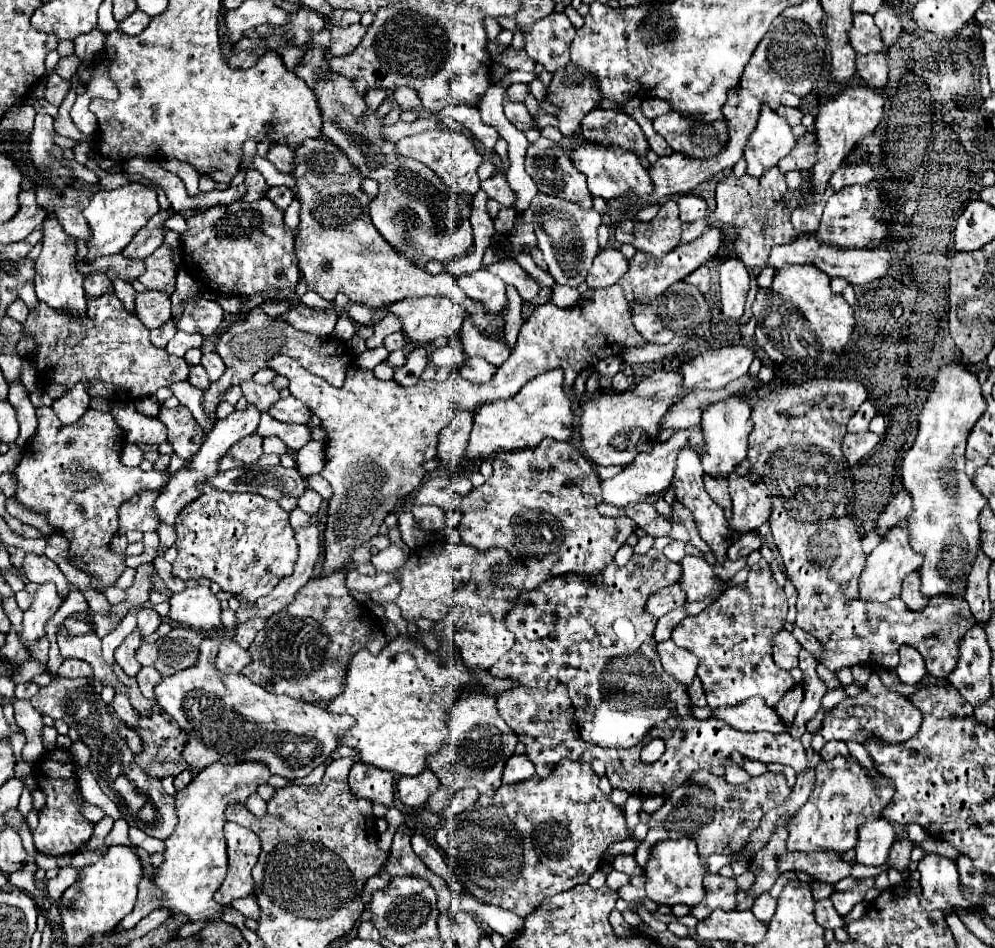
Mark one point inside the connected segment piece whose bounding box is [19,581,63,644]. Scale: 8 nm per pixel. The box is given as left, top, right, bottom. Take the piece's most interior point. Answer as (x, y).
(45, 602)

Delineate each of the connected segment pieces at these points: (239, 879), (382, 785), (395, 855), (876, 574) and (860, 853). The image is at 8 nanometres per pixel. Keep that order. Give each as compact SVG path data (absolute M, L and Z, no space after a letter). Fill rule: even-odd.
M225 824L227 838L227 854L229 854L229 870L221 888L215 894L215 902L231 904L237 898L247 898L253 894L253 878L251 868L257 864L257 856L261 852L261 844L255 832L235 824Z
M357 762L349 772L349 788L357 798L365 798L373 804L391 806L393 804L393 774L377 770L375 766L365 766Z
M403 830L395 832L393 838L393 848L389 852L389 860L385 864L385 872L391 876L413 876L413 878L425 878L435 892L439 894L439 910L447 910L451 902L451 894L445 886L445 882L435 876L423 862L421 858L413 852L411 848L411 836Z
M897 526L893 528L883 542L867 556L867 566L859 578L859 594L861 600L873 600L873 602L887 602L891 598L899 598L901 594L901 584L903 578L921 568L921 554L917 554L911 546L909 546L909 530L905 526Z
M885 818L863 824L855 846L857 862L863 866L881 866L887 858L893 840L895 840L895 830L891 822L887 822Z

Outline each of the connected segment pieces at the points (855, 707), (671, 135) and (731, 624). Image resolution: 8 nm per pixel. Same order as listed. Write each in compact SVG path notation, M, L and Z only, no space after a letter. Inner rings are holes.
M887 690L879 696L871 696L867 692L841 700L823 720L823 728L813 736L813 750L819 752L829 740L841 740L841 742L859 742L863 744L865 738L877 738L885 744L897 744L913 738L917 730L921 728L921 710L909 702L909 696Z
M669 112L653 120L653 128L659 136L663 136L675 152L683 152L691 158L705 158L709 154L717 154L729 142L727 122L689 122L689 118L679 116L677 112Z
M761 558L759 564L751 566L747 584L731 587L705 608L697 616L687 616L681 620L681 624L673 630L671 640L689 652L693 652L699 658L697 676L703 682L707 704L709 708L719 706L735 706L745 702L751 696L761 696L769 706L777 706L777 702L785 696L787 690L793 688L793 676L785 670L781 670L773 658L771 658L771 638L783 628L787 616L787 598L783 588L775 582L769 564Z

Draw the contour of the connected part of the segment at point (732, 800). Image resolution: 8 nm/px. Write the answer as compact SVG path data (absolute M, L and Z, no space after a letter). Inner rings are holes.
M765 772L761 776L749 778L749 782L745 784L729 784L725 776L715 776L715 774L711 774L711 780L705 780L703 776L689 778L665 798L665 804L657 812L651 814L647 822L649 834L635 850L635 860L641 866L641 870L645 870L649 854L657 842L669 840L671 836L693 838L697 842L697 848L703 860L701 862L703 870L709 872L707 858L711 854L729 856L729 854L743 852L743 848L751 840L751 834L759 828L763 814L769 808L775 808L781 802L785 802L791 796L791 792L793 790L781 772L779 774ZM675 818L681 818L681 822Z

